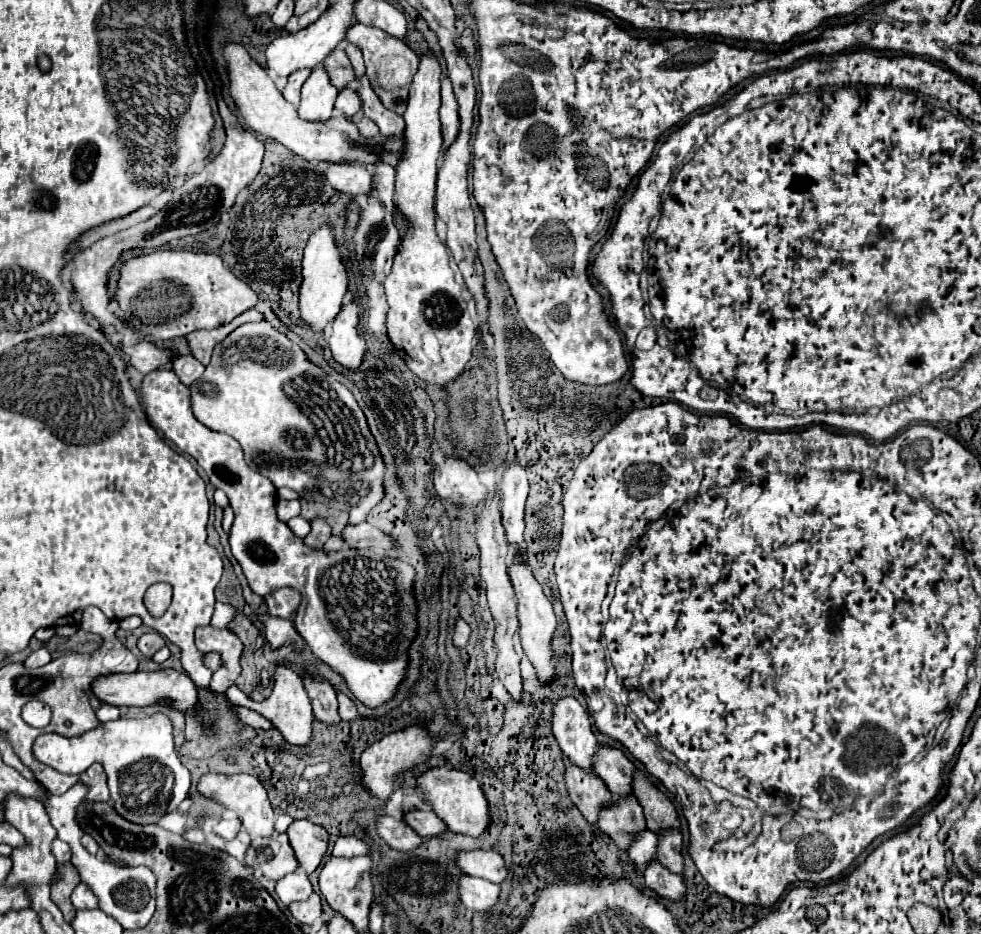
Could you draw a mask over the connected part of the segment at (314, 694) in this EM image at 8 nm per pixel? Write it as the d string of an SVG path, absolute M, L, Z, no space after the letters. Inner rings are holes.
M305 676L303 684L309 694L315 718L325 724L339 724L341 718L337 714L337 696L329 682L321 676Z

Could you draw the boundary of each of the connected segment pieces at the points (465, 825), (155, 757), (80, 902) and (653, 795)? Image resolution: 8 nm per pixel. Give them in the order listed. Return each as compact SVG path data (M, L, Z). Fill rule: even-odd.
M449 764L431 768L429 772L425 772L423 776L417 778L417 788L421 792L427 794L427 800L431 802L435 814L445 820L447 828L457 832L457 834L465 834L465 836L473 836L479 838L487 828L489 828L489 804L487 798L479 786L479 782L457 768L447 768Z
M153 714L141 720L119 718L71 738L43 734L35 740L33 752L37 760L64 774L77 775L92 763L101 762L109 778L115 812L133 824L157 824L165 814L177 810L191 786L191 774L175 754L173 728L165 714Z
M83 882L73 890L71 900L73 900L73 906L75 906L77 910L93 910L93 908L99 908L97 896L95 896L95 894L91 892L91 888L85 886Z
M635 772L635 782L633 782L635 798L643 806L645 818L647 818L647 828L651 832L659 832L661 828L679 828L679 816L671 800L657 790L641 772Z

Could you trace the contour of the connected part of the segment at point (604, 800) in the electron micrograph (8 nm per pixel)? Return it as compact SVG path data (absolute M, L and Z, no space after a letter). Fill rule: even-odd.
M563 758L563 762L567 766L565 782L573 804L579 808L579 812L589 824L597 826L599 812L603 806L613 804L613 794L605 788L605 782L595 774L587 774L581 768L573 766L569 758Z

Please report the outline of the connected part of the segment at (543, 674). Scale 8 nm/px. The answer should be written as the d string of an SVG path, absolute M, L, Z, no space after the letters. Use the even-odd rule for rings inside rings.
M511 554L511 566L509 566L509 576L515 588L515 596L517 596L517 612L519 612L519 636L521 636L521 648L527 656L527 660L533 664L533 668L537 670L537 678L541 684L551 684L557 678L557 670L553 666L553 632L557 630L557 620L553 614L553 606L547 600L547 596L543 594L541 584L535 580L535 576L531 574L531 568L527 566L525 560L519 560L517 556Z

